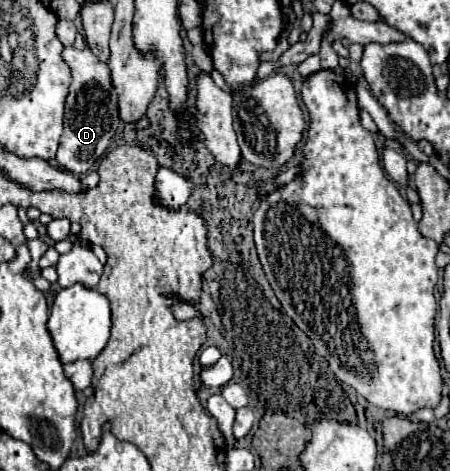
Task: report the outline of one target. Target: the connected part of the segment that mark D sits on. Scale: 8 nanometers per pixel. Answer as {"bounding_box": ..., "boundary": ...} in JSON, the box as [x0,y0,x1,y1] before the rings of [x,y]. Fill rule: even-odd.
{"bounding_box":[56,48,120,174],"boundary":[[[64,48],[62,52],[66,64],[72,68],[72,84],[70,94],[66,98],[66,112],[64,112],[64,134],[56,152],[56,162],[60,168],[72,174],[84,174],[90,166],[104,154],[114,136],[120,118],[118,118],[118,96],[110,80],[110,68],[102,64],[92,50],[76,50]]]}

